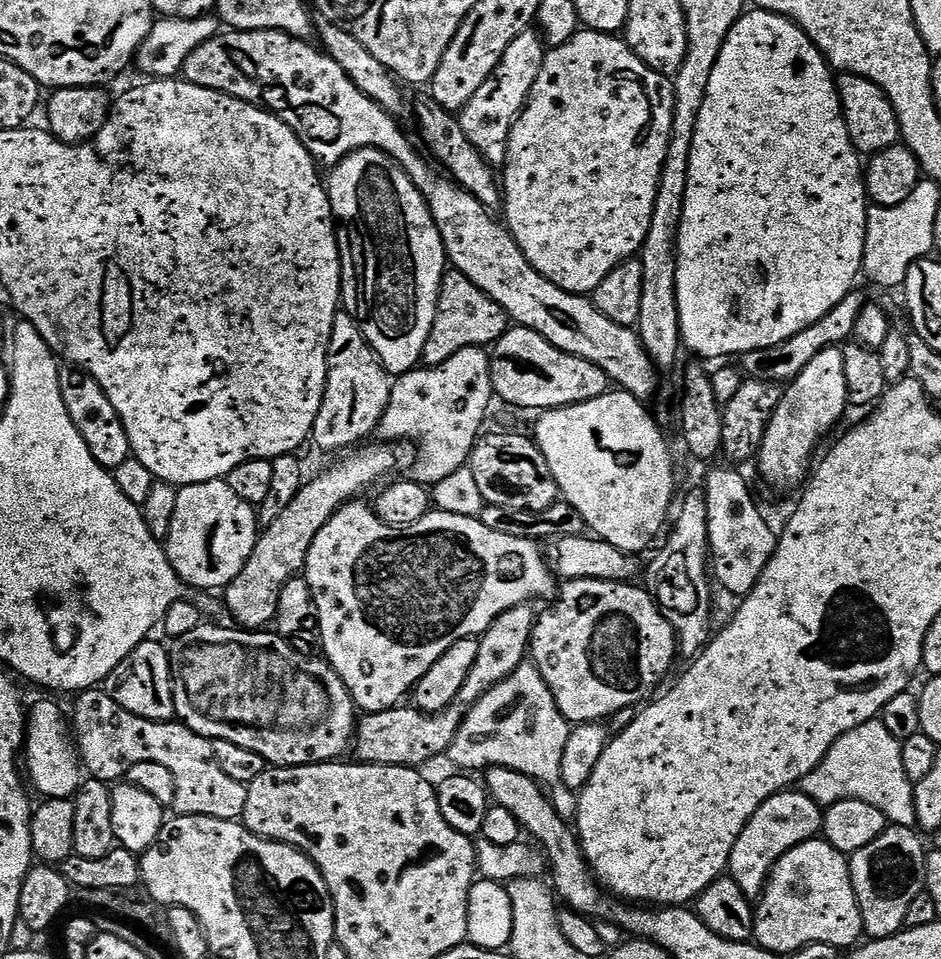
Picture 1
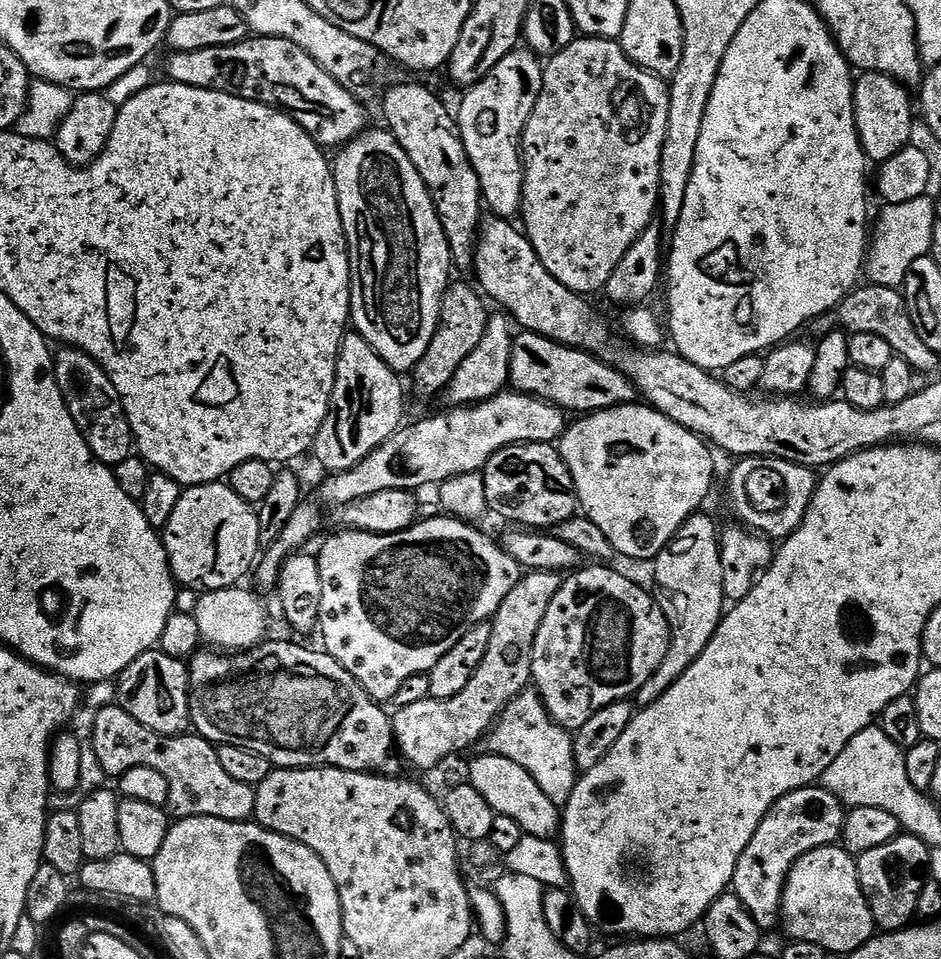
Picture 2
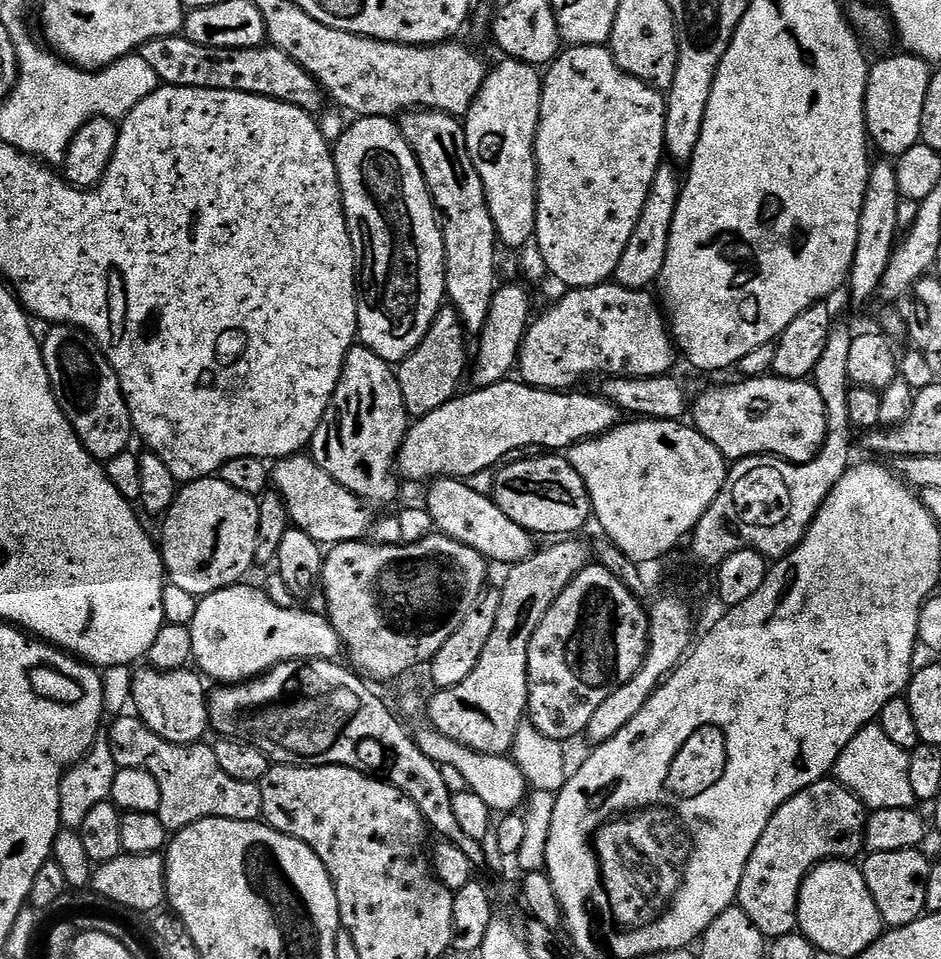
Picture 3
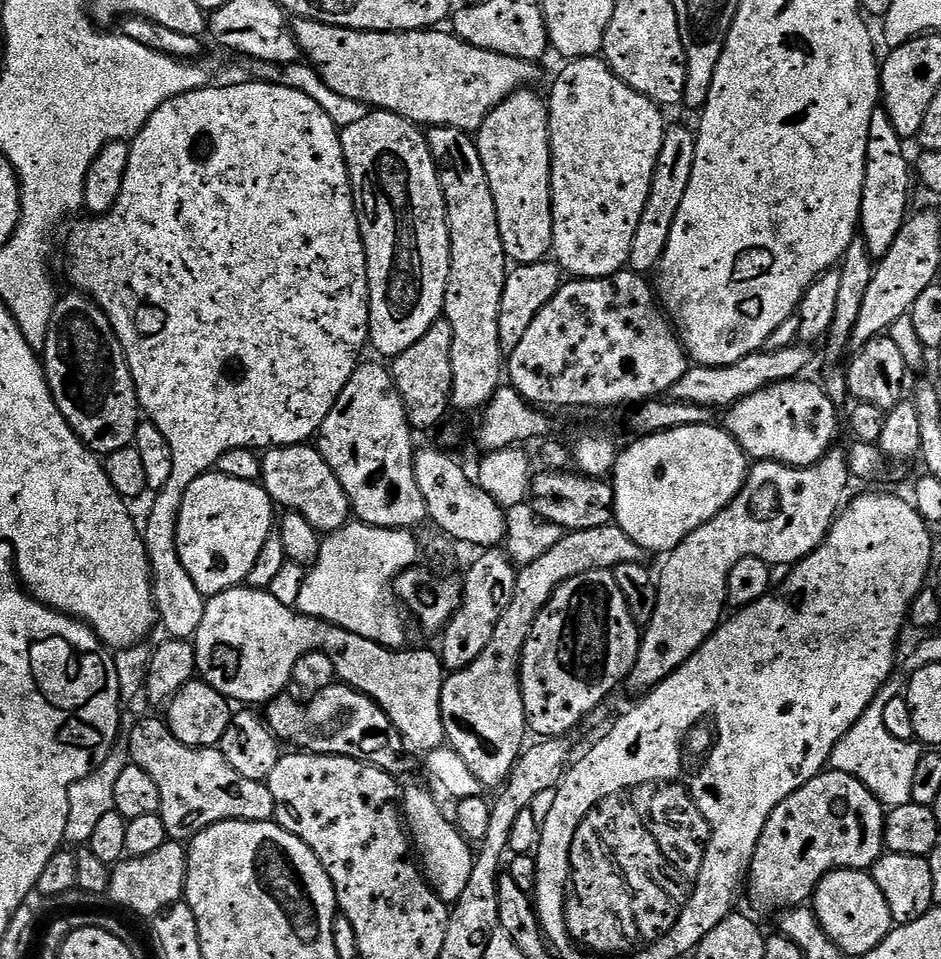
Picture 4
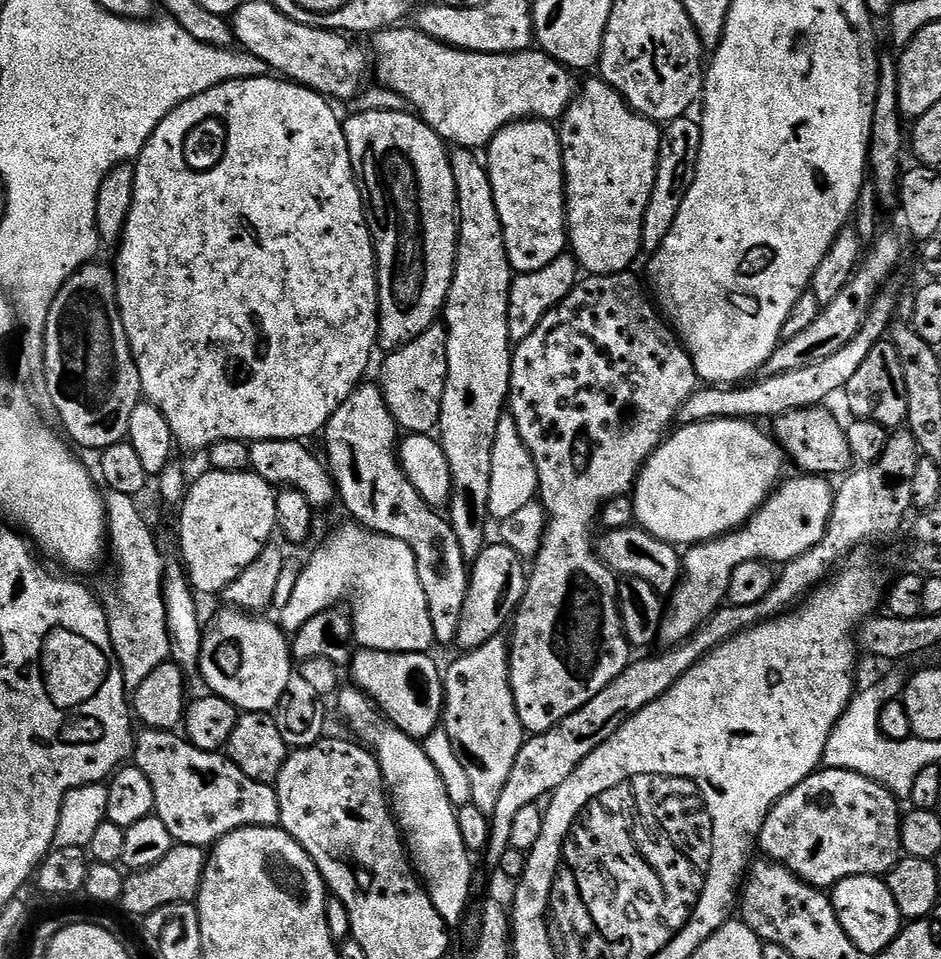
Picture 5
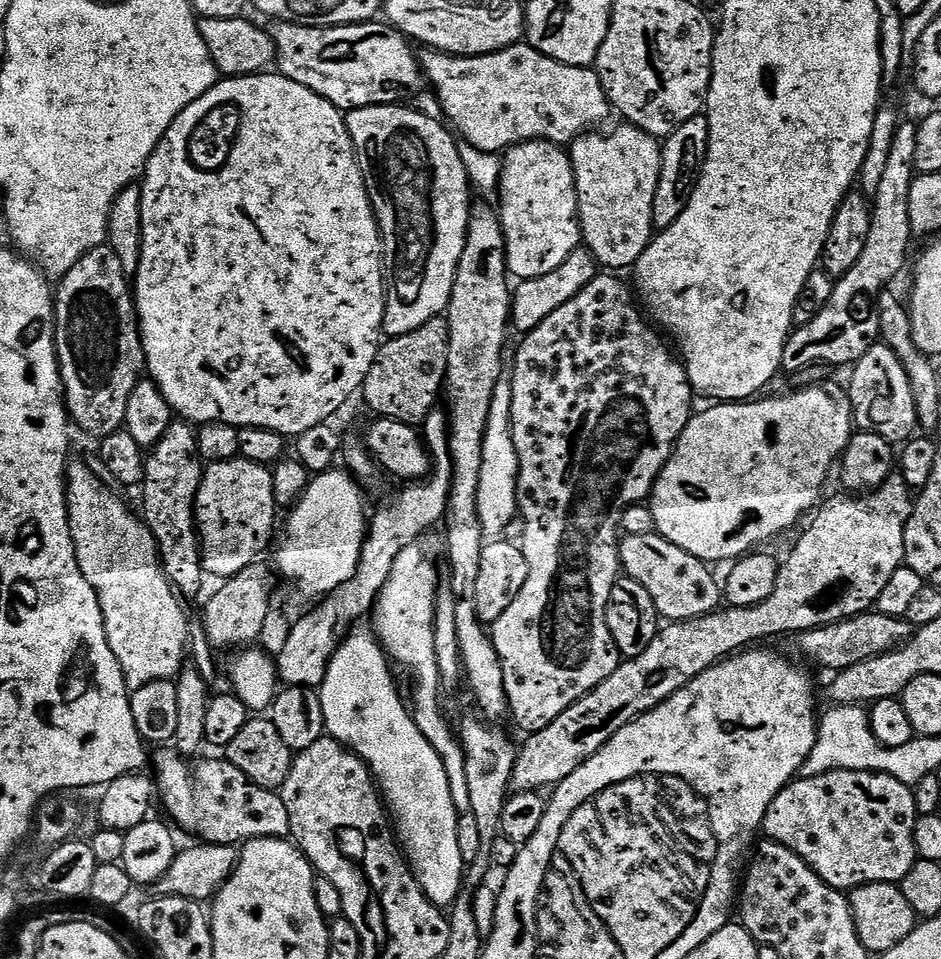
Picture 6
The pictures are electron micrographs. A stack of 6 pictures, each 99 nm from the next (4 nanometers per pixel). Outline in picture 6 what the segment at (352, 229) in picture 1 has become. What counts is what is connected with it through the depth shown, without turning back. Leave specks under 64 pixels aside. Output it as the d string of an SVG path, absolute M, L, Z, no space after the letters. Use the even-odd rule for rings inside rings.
M394 104L354 108L344 117L356 148L356 156L360 159L360 169L380 227L380 236L384 240L388 301L384 311L383 335L388 338L410 334L410 330L426 326L430 318L447 313L450 294L454 290L454 278L458 274L458 264L466 246L470 181L460 157L457 137L443 123L440 125L436 118L432 114L416 112L411 106Z

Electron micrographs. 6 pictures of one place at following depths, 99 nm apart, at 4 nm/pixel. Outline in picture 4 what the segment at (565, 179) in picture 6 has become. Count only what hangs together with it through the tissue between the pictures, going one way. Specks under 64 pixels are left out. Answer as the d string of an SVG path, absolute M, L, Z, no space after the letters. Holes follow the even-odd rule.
M521 88L494 106L474 136L490 182L490 194L494 194L502 246L513 265L537 264L552 252L554 224L548 106L543 95L532 91L536 90Z

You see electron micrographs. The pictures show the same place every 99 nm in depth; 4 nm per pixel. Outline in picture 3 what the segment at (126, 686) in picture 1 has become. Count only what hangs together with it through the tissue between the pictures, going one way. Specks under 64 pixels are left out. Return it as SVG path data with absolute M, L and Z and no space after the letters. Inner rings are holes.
M151 666L145 669L145 672L137 671L132 677L131 699L131 703L136 704L135 711L144 725L171 744L201 743L205 739L204 735L210 732L209 693L204 692L204 680L192 670L157 672Z

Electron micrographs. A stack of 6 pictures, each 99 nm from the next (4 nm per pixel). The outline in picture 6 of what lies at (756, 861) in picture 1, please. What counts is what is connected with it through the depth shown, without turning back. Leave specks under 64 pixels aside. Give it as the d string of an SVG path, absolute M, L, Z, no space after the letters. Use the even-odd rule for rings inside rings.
M838 770L805 780L797 778L787 784L768 808L762 832L767 839L794 850L831 888L851 890L863 884L899 885L918 859L914 846L917 815L913 789L898 782L898 778L881 772Z

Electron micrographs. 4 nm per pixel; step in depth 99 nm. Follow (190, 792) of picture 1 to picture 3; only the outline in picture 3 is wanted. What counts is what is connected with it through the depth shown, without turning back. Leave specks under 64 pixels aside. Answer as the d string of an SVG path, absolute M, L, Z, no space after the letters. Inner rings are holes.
M120 714L115 717L112 729L107 729L109 742L112 744L114 762L119 769L133 768L134 770L146 770L154 774L158 782L158 790L162 790L162 802L158 813L162 826L169 834L181 832L186 826L190 826L199 820L214 818L226 818L227 820L255 820L261 819L264 807L262 806L262 794L259 783L251 784L242 782L238 778L230 778L222 766L218 766L215 747L207 743L198 744L171 744L169 740L163 740L154 730L144 725L139 715Z

